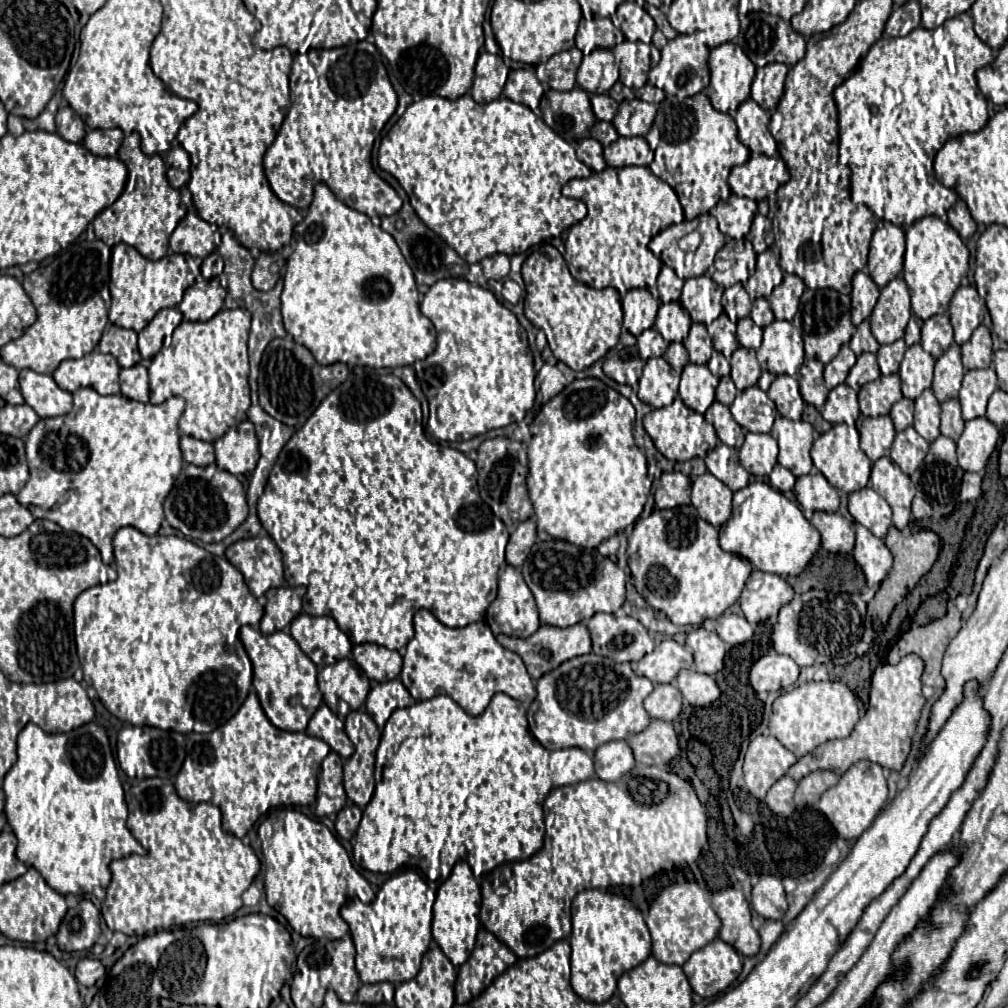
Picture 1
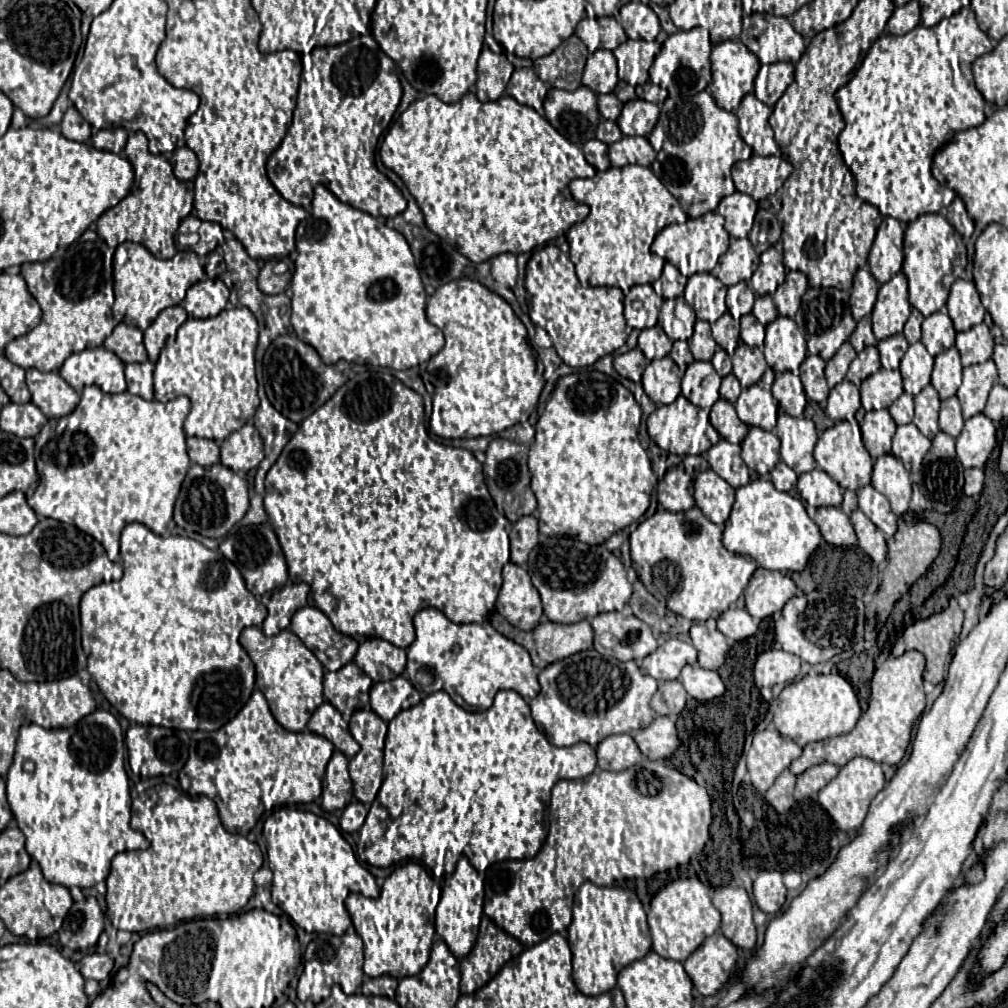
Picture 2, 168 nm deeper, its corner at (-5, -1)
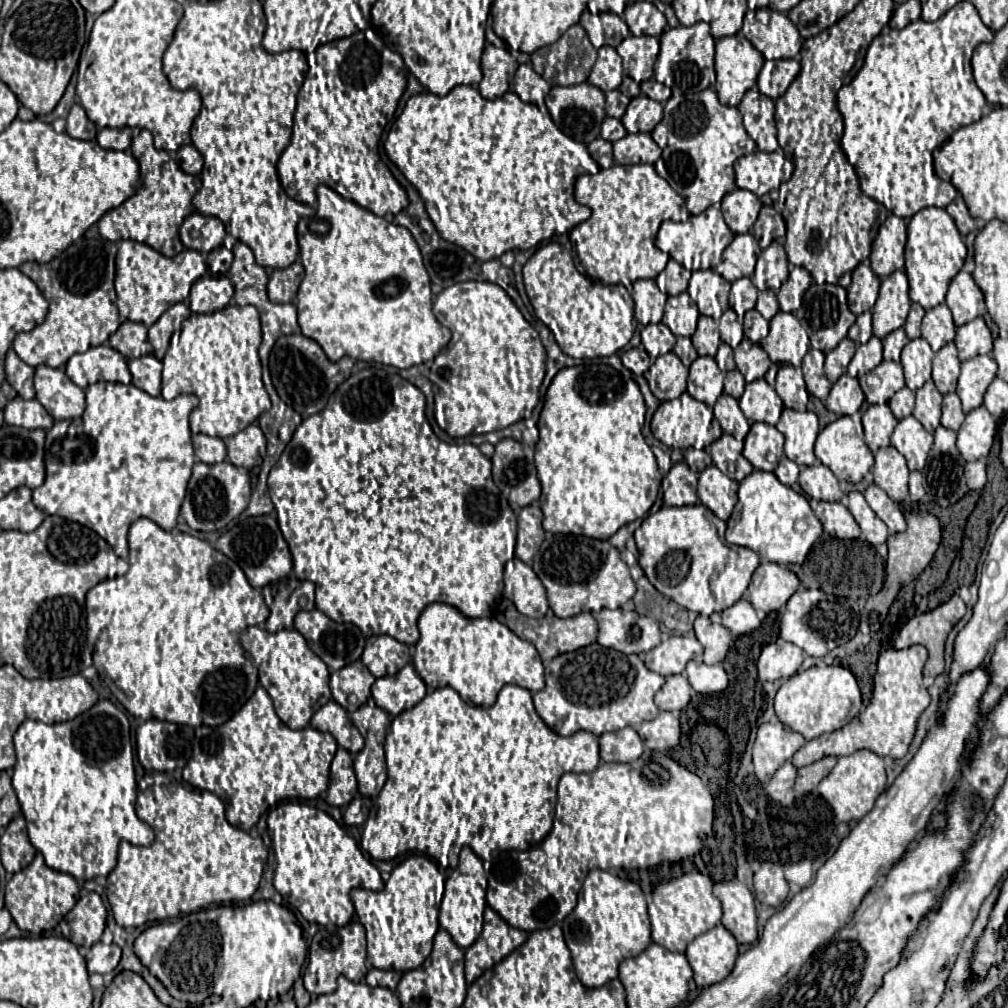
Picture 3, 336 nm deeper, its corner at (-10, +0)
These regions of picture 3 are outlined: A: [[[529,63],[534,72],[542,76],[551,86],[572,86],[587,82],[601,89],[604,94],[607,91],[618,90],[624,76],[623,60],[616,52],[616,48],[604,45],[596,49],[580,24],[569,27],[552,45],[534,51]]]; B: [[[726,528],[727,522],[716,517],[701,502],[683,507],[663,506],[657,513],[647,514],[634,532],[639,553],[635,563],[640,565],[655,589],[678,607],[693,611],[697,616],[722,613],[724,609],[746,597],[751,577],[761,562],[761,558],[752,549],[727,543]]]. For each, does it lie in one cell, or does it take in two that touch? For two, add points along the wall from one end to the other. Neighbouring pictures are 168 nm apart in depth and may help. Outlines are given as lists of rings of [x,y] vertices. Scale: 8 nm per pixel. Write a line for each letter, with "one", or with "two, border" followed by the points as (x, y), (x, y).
A: two, border (597, 49), (595, 60), (586, 79), (587, 81)
B: one

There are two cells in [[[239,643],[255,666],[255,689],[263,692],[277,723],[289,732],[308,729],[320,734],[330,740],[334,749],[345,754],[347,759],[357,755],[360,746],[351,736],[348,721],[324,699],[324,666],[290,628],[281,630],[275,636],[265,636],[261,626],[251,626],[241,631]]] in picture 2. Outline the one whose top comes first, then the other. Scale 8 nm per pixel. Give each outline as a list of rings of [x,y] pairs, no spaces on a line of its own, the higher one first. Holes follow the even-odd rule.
[[[251,626],[241,631],[239,643],[247,651],[249,658],[251,658],[255,666],[255,689],[263,692],[267,703],[269,703],[271,714],[273,714],[277,723],[281,724],[289,732],[303,732],[313,712],[325,700],[323,681],[326,670],[321,665],[321,662],[319,662],[319,659],[290,628],[281,630],[275,636],[265,636],[261,626]]]
[[[324,700],[323,704],[316,708],[307,722],[306,729],[330,740],[334,749],[345,754],[347,759],[353,758],[359,751],[360,746],[351,736],[348,721],[343,719],[339,710],[329,701]]]

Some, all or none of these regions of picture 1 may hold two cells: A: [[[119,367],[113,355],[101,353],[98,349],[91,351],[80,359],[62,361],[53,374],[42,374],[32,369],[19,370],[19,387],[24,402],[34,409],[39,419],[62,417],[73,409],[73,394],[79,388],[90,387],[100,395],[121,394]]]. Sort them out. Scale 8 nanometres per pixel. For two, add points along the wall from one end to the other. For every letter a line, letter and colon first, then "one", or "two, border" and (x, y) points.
A: two, border (52, 374), (53, 380), (61, 388), (72, 394)

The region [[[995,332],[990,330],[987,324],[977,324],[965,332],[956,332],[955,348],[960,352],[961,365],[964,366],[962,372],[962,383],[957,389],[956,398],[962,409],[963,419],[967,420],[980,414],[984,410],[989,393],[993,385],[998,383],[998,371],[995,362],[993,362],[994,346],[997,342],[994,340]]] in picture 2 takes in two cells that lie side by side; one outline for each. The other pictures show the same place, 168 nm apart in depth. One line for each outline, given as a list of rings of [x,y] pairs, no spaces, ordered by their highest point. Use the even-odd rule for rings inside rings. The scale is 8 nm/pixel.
[[[977,324],[965,332],[956,332],[955,348],[960,352],[961,365],[964,367],[992,359],[995,332],[987,324]]]
[[[992,359],[963,368],[962,383],[956,393],[963,419],[967,420],[975,414],[982,413],[990,390],[996,383],[998,383],[998,371]]]

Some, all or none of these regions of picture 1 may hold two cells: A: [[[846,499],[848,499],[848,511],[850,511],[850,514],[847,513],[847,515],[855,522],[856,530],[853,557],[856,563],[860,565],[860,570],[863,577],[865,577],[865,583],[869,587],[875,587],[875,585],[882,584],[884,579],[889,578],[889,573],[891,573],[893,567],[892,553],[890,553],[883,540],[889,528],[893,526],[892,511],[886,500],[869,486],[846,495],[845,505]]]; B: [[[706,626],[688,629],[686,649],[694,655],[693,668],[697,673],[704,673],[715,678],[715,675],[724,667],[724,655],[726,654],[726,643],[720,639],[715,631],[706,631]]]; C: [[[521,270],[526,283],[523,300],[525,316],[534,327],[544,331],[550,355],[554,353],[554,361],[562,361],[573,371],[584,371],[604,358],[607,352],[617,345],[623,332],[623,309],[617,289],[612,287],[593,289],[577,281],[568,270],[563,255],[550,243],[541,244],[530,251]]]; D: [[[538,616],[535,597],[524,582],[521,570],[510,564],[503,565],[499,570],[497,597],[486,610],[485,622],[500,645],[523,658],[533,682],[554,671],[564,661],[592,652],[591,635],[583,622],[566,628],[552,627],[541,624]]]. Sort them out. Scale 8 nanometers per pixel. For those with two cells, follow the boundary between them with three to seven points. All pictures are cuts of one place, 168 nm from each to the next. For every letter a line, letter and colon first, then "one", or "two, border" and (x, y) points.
A: two, border (855, 523), (858, 522), (882, 539)
B: one
C: one
D: two, border (541, 624), (526, 638), (503, 634), (496, 636)

